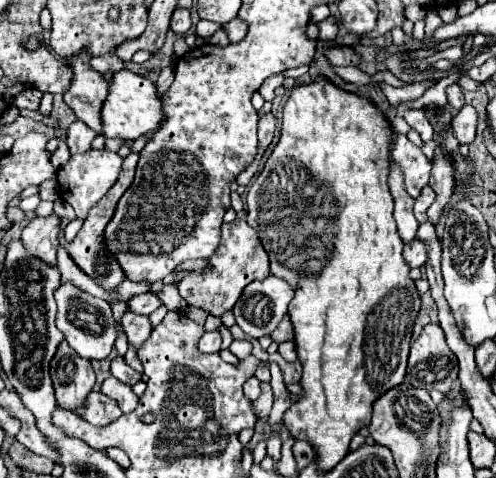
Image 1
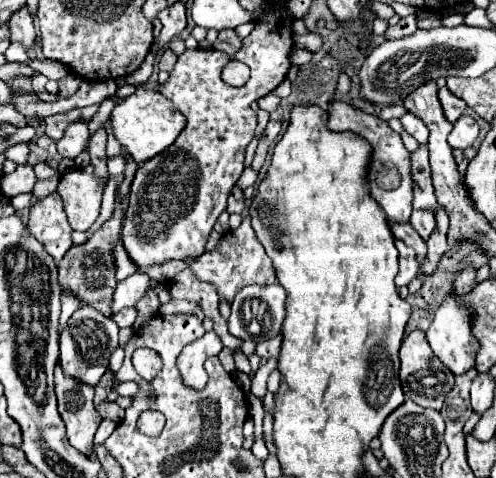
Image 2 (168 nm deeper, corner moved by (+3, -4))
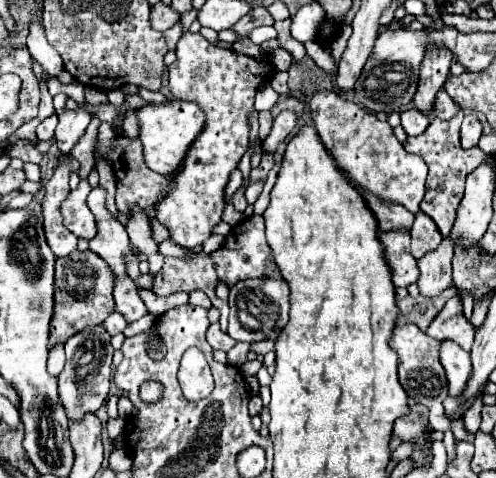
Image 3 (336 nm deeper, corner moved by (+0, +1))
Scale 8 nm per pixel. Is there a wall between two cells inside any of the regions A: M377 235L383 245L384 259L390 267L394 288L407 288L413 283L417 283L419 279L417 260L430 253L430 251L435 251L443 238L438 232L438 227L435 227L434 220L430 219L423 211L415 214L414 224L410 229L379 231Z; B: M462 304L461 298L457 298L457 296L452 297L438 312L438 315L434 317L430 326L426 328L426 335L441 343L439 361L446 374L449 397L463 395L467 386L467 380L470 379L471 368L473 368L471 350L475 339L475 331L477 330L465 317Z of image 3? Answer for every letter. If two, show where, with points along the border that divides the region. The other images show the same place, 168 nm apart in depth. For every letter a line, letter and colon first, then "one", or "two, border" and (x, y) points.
A: two, border (410, 229), (410, 251), (416, 260)
B: two, border (441, 344), (445, 340), (453, 340), (470, 352)

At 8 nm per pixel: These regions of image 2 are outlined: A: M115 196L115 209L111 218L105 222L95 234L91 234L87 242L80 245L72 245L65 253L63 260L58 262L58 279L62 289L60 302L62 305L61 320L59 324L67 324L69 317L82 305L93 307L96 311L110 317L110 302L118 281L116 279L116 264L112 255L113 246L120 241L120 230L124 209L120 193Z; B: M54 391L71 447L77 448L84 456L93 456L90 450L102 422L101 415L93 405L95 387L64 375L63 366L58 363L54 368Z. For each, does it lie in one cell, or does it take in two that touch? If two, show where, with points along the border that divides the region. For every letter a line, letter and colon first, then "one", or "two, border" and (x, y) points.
A: two, border (62, 289), (72, 291), (84, 304)
B: one

